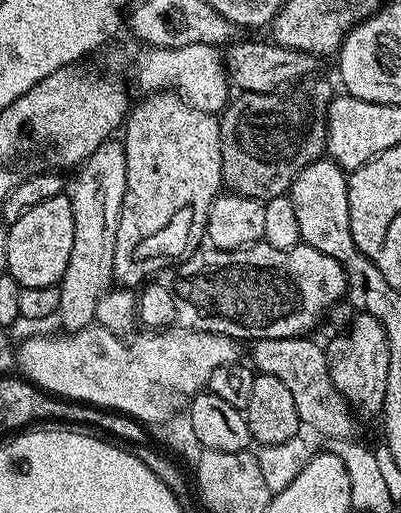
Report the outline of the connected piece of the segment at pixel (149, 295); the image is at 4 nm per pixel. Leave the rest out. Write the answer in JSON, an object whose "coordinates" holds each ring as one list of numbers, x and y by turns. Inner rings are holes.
{"coordinates":[[265,242,235,248,232,252,206,246,192,253,181,264,159,272,141,292,137,297,136,316,141,323,143,320,150,330,187,328,193,332,224,334,239,342,305,337,313,333,310,331,317,326,318,319,326,312,326,307,345,297,346,271,340,262,336,262,336,258,320,254,320,250,301,242,288,250,276,250]]}

